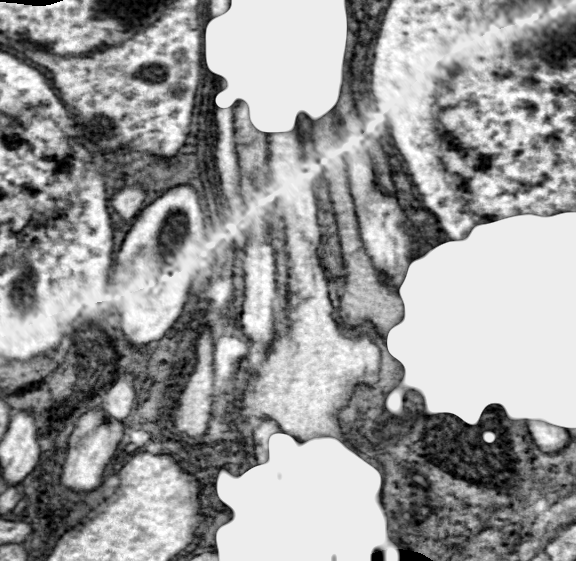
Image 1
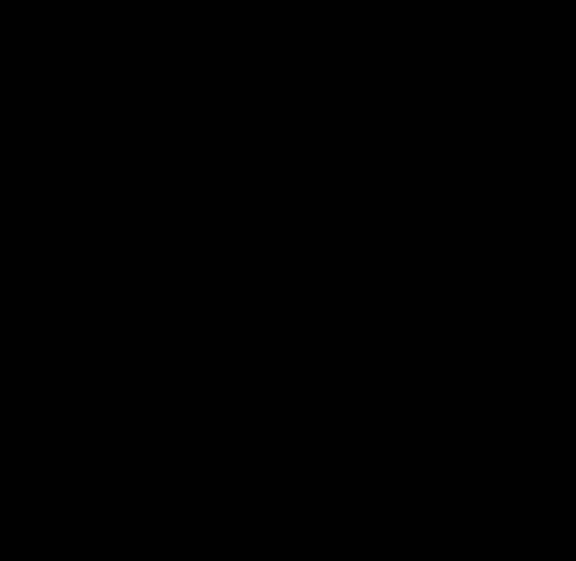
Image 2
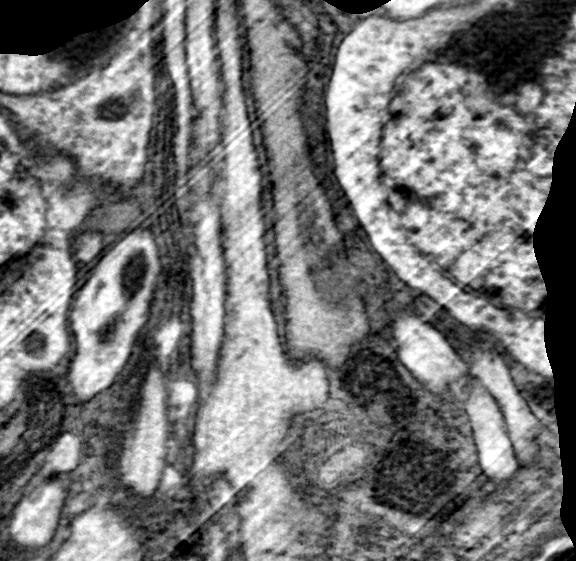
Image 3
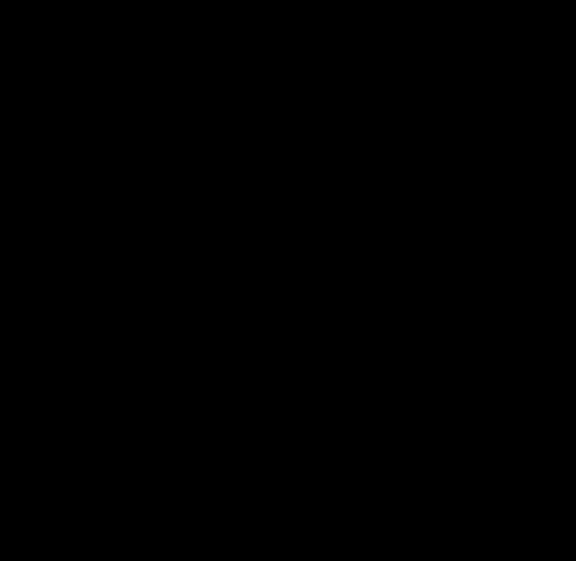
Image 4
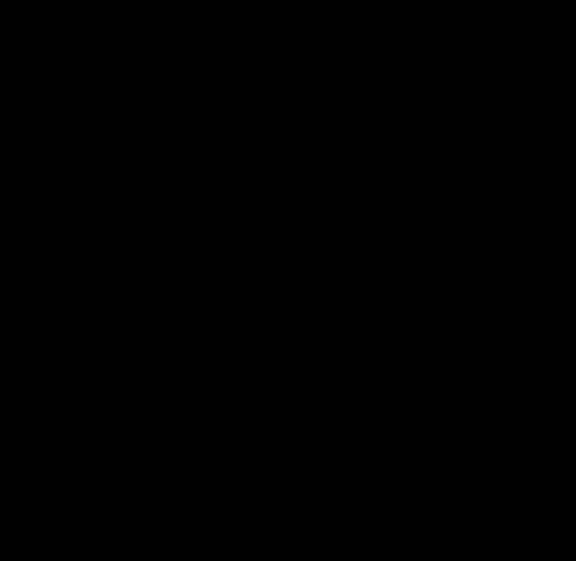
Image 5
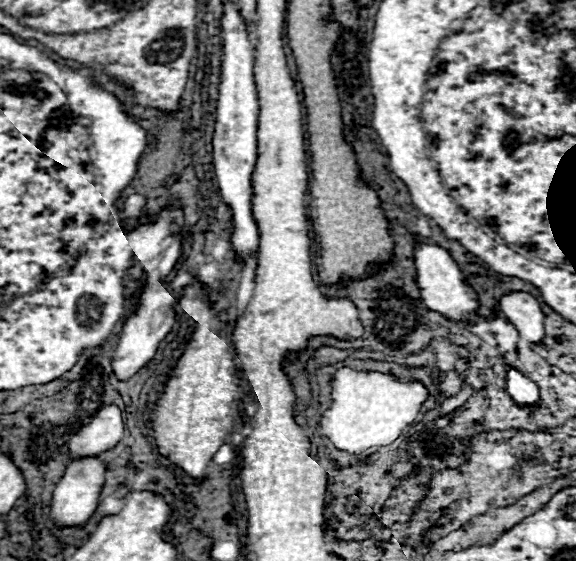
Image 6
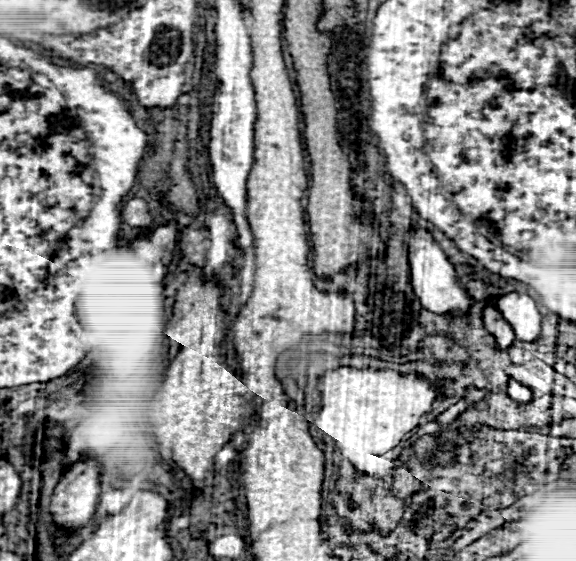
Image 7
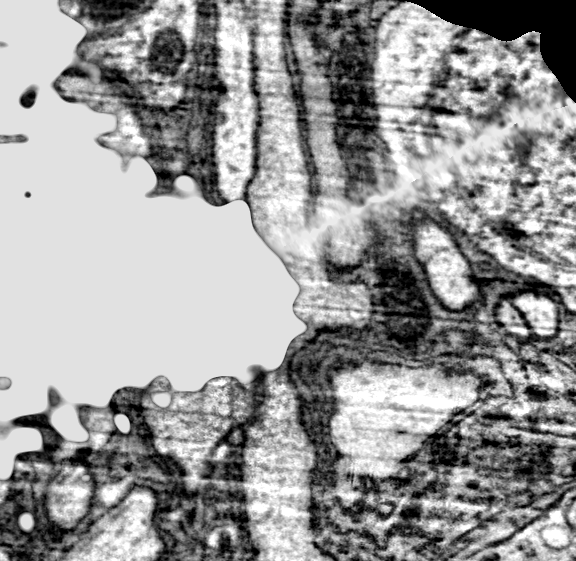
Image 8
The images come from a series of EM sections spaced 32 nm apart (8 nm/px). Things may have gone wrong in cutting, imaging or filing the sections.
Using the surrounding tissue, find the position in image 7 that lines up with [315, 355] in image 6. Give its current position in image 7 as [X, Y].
[313, 359]

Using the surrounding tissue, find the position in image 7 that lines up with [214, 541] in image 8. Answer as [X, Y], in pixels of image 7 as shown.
[218, 549]

